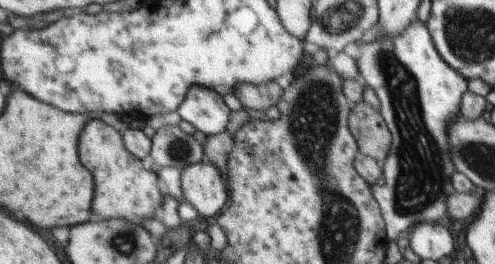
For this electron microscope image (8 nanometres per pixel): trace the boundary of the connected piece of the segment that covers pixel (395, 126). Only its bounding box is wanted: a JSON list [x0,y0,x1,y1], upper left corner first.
[357,18,467,241]

